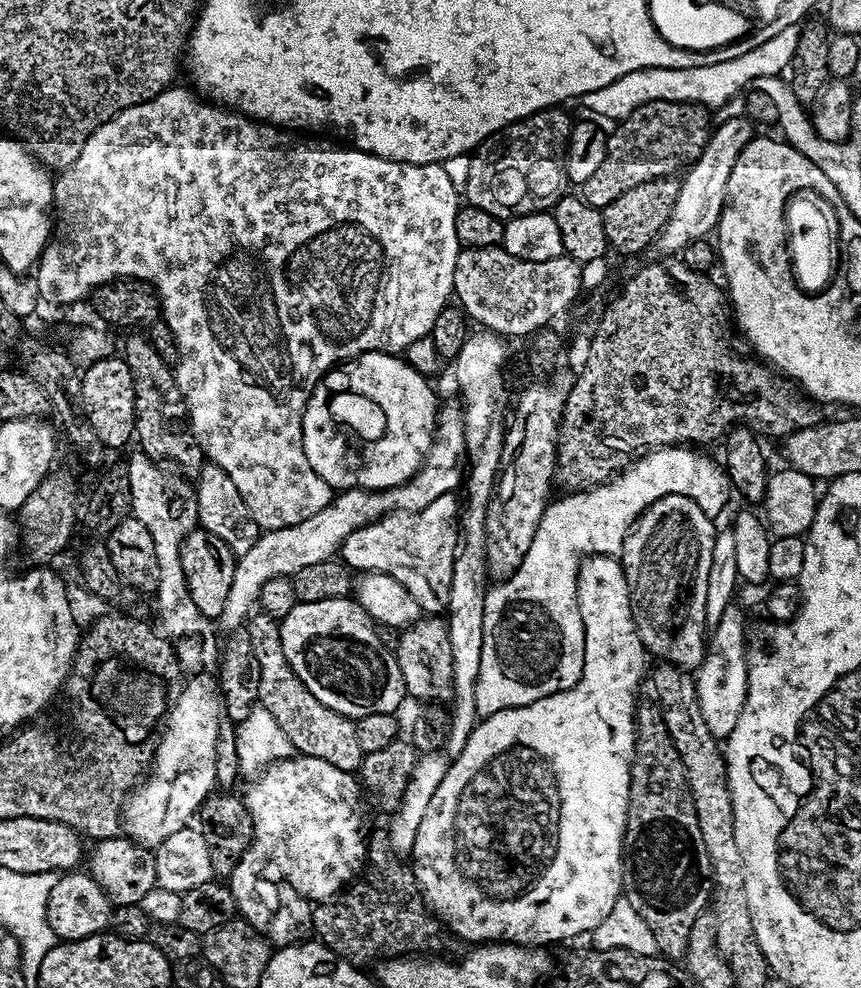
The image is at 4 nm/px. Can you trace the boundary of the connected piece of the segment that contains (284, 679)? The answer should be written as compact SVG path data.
M256 614L247 621L250 634L250 646L254 646L254 658L258 658L258 670L262 674L258 681L259 707L270 710L274 722L282 726L282 734L292 744L293 749L301 756L322 758L322 762L330 762L330 766L338 766L338 770L359 773L360 764L364 761L365 753L362 746L358 746L358 730L356 720L330 710L294 674L288 665L282 650L282 634L280 626L272 616Z

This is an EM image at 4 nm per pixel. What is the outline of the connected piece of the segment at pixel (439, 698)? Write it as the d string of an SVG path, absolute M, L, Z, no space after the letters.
M428 614L403 629L395 650L398 670L402 670L404 691L419 702L448 702L452 699L454 654L450 654L450 630L443 615Z

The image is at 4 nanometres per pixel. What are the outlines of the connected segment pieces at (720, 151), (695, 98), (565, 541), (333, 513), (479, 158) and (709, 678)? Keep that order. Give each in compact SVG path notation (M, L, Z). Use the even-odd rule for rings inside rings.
M739 115L726 119L711 131L702 154L685 171L670 218L654 241L655 251L658 250L659 255L677 255L690 242L705 239L715 231L728 197L730 172L738 160L738 154L756 136L755 123L747 115Z
M795 24L786 26L782 34L765 35L765 40L761 44L753 43L746 50L746 54L738 54L738 58L730 58L726 62L714 62L714 66L634 70L610 82L610 86L602 86L602 90L590 90L582 98L582 104L588 111L585 113L601 121L619 122L634 114L638 106L655 100L677 100L683 104L698 104L709 110L715 110L722 107L727 100L734 99L736 95L739 97L749 87L747 84L751 80L760 80L763 76L776 76L783 68L785 71L792 63L794 50L798 50L800 29L801 25Z
M668 445L666 448L653 449L641 457L637 457L626 469L623 469L618 475L614 476L605 484L597 485L593 489L581 490L579 492L564 494L564 497L556 500L553 499L544 511L544 517L540 520L538 530L534 534L534 542L530 550L526 550L526 558L522 558L522 566L514 575L509 576L499 582L493 583L487 589L484 598L484 637L482 638L482 666L478 670L476 679L476 711L481 717L493 716L507 708L517 708L526 706L530 702L538 702L538 698L546 698L554 695L555 692L566 690L580 681L580 675L584 672L584 627L582 626L582 614L578 610L578 598L576 597L576 575L580 569L582 554L588 553L601 556L619 557L624 550L624 537L632 529L632 525L639 520L640 515L644 513L654 502L660 501L661 498L678 493L681 496L688 497L692 501L699 503L703 513L713 520L719 519L732 495L731 480L727 471L717 462L710 460L706 455L700 453L703 451L681 445Z
M459 403L448 404L439 409L436 432L428 456L416 473L404 483L393 488L373 490L371 488L345 488L318 514L298 522L294 526L267 529L254 542L254 547L236 561L234 582L230 582L230 595L226 606L218 617L218 624L225 633L231 634L253 615L257 607L260 591L270 578L290 576L313 562L333 559L340 548L362 526L381 520L391 512L417 512L426 510L430 502L442 498L442 494L456 492L466 480L466 453L468 450L464 437L464 414Z
M560 106L543 108L541 112L530 114L501 132L495 132L486 138L471 153L470 178L466 178L463 195L468 195L467 203L478 210L486 210L486 214L494 214L505 222L520 215L534 215L536 212L548 212L556 207L557 200L566 192L564 174L564 150L568 146L568 136L572 132L573 117L564 113Z
M733 602L726 606L718 626L711 629L704 661L695 669L694 679L698 690L698 706L702 706L702 719L717 740L727 741L728 735L738 726L738 714L748 697L748 646L750 632L744 629L744 612Z

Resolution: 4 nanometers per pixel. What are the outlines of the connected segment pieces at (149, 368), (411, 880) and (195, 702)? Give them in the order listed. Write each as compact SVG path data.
M147 335L125 336L128 337L124 340L122 358L132 371L136 436L138 441L140 440L139 451L145 452L154 461L175 466L181 473L199 473L206 463L206 457L200 448L200 443L192 435L192 425L188 423L188 407L182 398L182 390L176 381L173 365L162 362L162 354L154 350Z
M373 831L368 839L366 867L359 873L358 878L335 900L325 900L313 907L312 931L315 939L326 945L334 955L357 966L372 966L387 960L389 956L443 953L445 933L442 931L442 925L424 903L424 897L420 895L420 883L416 881L411 867L400 860L403 860L401 853L392 848L387 831Z
M192 678L181 687L167 710L150 771L128 794L123 806L123 831L129 840L155 850L170 834L189 827L201 804L213 795L216 783L216 747L220 737L222 704L208 678Z

